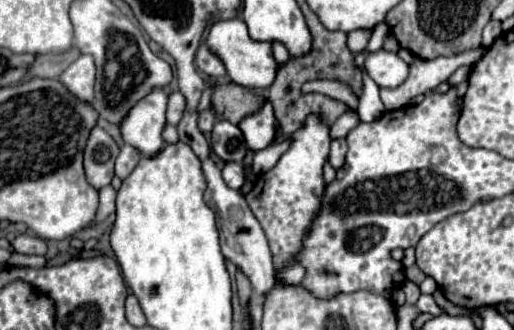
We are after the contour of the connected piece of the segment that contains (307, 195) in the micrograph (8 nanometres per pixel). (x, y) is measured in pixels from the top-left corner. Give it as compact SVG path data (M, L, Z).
M309 116L305 126L295 132L291 148L279 158L279 162L265 174L257 178L257 184L247 192L247 204L259 220L261 228L267 234L275 272L281 272L287 266L295 266L297 254L303 250L303 238L311 222L319 216L319 206L323 200L325 180L323 166L329 156L329 126L321 124L317 116Z

